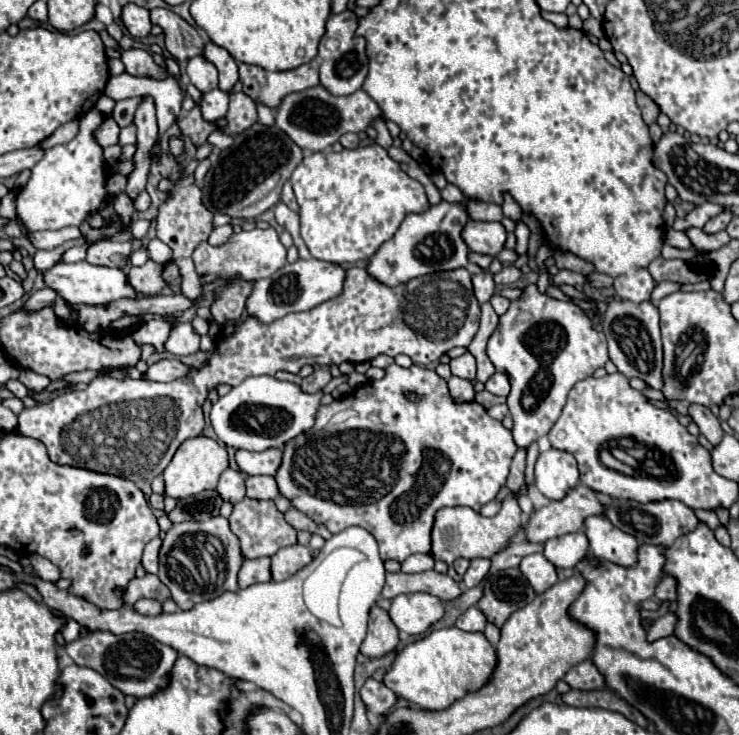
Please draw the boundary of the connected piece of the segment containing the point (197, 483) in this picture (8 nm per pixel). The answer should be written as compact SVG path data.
M205 435L187 439L175 453L175 457L171 459L171 463L167 465L167 469L163 471L163 479L165 479L165 495L175 497L175 499L183 499L183 497L191 497L197 495L205 489L215 489L219 475L229 467L227 461L227 451L223 445L219 445L215 439L209 439Z

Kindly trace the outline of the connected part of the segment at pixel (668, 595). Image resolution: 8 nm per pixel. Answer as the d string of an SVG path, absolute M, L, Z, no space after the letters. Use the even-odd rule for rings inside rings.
M663 577L661 583L657 583L655 599L657 599L659 603L663 603L663 601L673 603L675 597L677 597L677 595L675 595L675 581L671 581L671 577Z

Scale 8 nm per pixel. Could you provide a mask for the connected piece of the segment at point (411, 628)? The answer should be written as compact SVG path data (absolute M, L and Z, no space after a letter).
M429 593L399 595L393 599L389 615L399 631L423 635L443 617L443 601L439 601L439 597L431 597Z

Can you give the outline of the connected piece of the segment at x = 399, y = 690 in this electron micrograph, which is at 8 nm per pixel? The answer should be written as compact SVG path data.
M457 627L437 629L407 645L395 657L383 683L399 697L425 711L445 711L457 699L479 691L489 683L497 667L497 651L483 633L467 633Z

